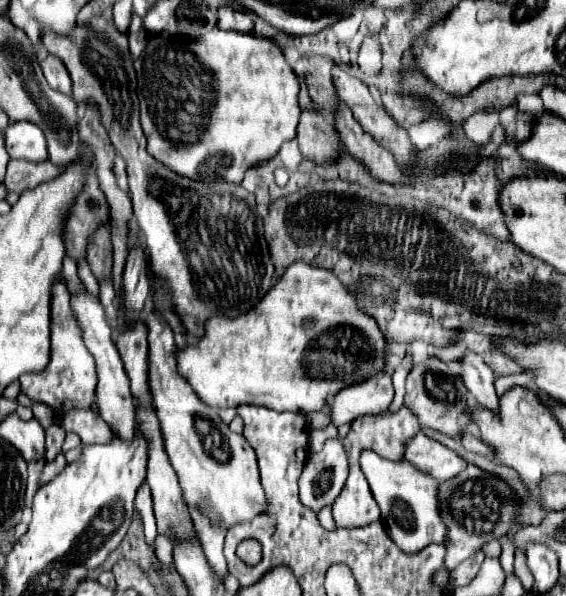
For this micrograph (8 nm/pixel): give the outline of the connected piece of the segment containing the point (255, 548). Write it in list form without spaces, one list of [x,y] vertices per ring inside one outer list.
[[[247,539],[247,541],[239,543],[237,555],[239,555],[245,563],[255,565],[255,563],[261,561],[261,545],[259,545],[255,539]]]

